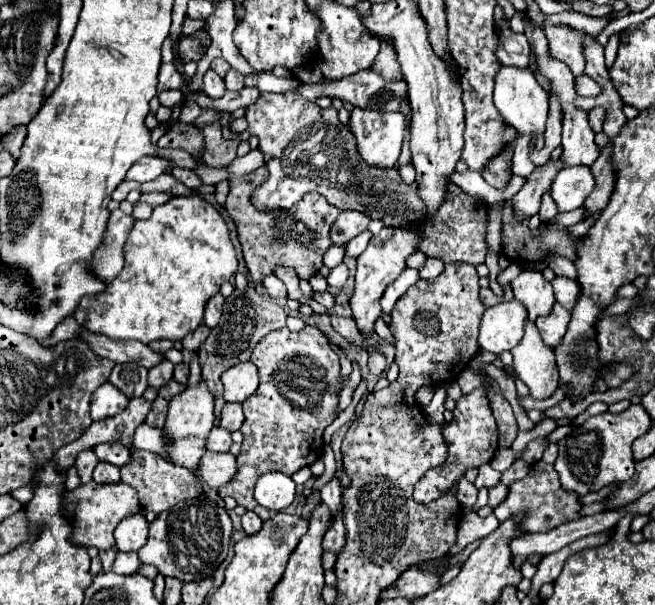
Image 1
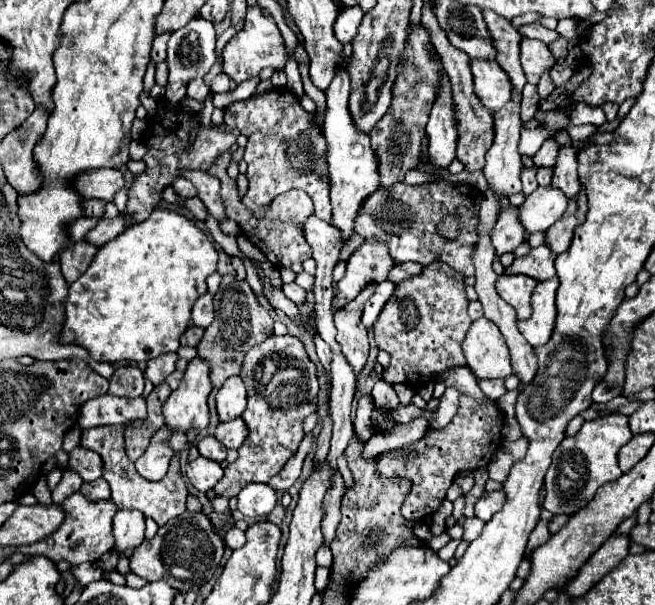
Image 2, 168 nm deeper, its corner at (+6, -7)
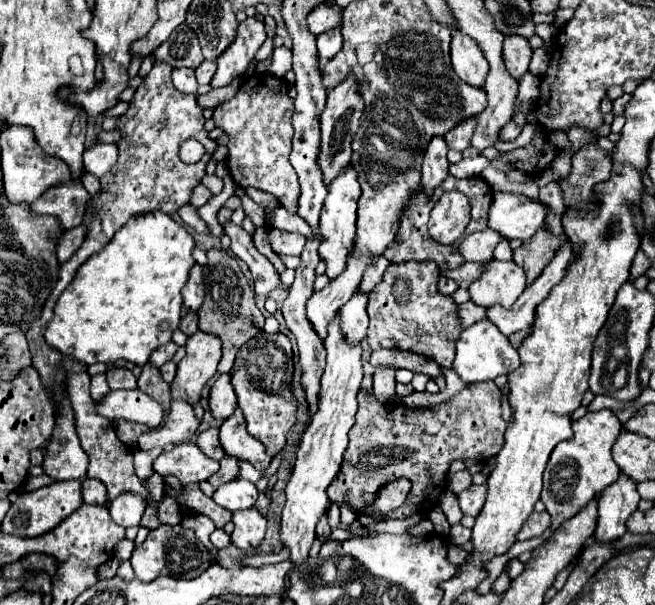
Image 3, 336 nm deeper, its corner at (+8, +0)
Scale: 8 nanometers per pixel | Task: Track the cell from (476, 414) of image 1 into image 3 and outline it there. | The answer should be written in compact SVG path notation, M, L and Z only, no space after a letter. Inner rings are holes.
M494 382L466 386L450 400L434 406L408 408L402 402L384 406L374 398L372 390L360 390L358 404L356 424L348 432L350 444L336 478L328 486L328 500L338 506L346 504L356 514L364 510L374 520L402 520L412 514L428 514L446 488L446 474L452 460L490 460L500 452L508 426L500 416L500 390ZM396 478L408 478L412 482L404 506L388 514L372 514L368 506L376 500L380 486Z

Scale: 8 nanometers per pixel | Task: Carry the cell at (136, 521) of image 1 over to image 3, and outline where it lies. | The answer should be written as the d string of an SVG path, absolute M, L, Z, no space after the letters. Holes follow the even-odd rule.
M124 494L116 498L116 502L110 502L110 516L116 524L128 528L128 526L138 526L140 518L144 514L146 502L140 498L140 494Z

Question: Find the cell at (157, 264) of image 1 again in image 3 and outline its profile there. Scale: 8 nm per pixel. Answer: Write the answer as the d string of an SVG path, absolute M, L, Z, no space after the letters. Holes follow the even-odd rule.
M148 212L148 214L142 214L142 216L136 216L136 218L130 218L122 230L118 230L112 238L112 242L108 242L106 248L102 248L100 252L96 252L92 258L88 258L88 262L84 262L80 266L80 270L76 272L74 280L66 286L66 290L62 292L62 296L58 298L56 306L54 306L54 318L48 322L46 326L46 342L48 346L52 346L54 350L58 350L60 354L64 356L72 356L76 358L78 362L84 362L86 366L90 364L96 364L96 362L104 362L104 364L114 364L116 360L126 360L126 362L132 362L132 364L138 364L138 366L144 366L144 362L148 362L150 354L160 348L162 344L168 344L172 340L172 332L178 328L180 324L180 310L182 310L182 288L184 284L188 282L188 274L190 274L190 268L196 264L194 258L192 258L192 250L194 250L194 238L186 232L186 228L182 224L178 224L174 218L170 218L168 214L164 212Z

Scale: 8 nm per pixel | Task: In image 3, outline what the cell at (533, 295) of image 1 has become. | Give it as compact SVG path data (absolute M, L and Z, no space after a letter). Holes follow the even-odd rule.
M490 260L484 268L484 272L480 274L478 280L474 280L470 286L468 286L468 294L470 294L470 300L474 304L480 304L484 308L492 306L492 304L502 304L504 308L512 306L520 294L524 292L526 288L526 274L520 266L516 266L514 262L498 262L498 260Z

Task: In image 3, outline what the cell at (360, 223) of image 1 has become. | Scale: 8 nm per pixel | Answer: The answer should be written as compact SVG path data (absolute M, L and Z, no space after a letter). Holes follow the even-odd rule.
M278 206L274 210L266 210L266 224L270 228L278 228L284 232L298 232L304 236L312 236L310 226L298 214L290 214L284 206Z

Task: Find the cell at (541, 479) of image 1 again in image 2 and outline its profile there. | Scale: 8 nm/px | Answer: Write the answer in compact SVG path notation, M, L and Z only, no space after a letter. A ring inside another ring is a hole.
M502 489L484 493L476 503L476 517L482 521L490 521L490 517L494 517L494 513L498 513L498 509L502 509L504 503L506 503L506 493L502 493Z

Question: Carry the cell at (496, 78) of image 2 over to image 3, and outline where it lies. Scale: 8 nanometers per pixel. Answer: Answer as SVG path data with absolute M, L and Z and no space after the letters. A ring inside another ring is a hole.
M454 30L450 42L450 56L454 72L470 86L482 88L484 78L488 74L488 60L484 58L482 50L476 46L472 38Z

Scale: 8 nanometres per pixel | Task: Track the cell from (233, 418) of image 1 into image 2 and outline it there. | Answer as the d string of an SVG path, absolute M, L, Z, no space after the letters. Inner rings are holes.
M238 417L238 419L232 419L232 421L226 421L226 423L220 423L216 427L216 433L214 437L224 445L224 447L230 447L230 449L238 449L242 445L242 441L246 439L246 425L244 421Z

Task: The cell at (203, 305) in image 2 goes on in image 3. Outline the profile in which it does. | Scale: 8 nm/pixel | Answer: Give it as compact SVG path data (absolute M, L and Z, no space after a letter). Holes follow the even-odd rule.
M196 264L192 266L192 274L182 290L182 298L184 298L184 306L188 310L198 310L202 300L204 300L204 282L202 282L202 266Z

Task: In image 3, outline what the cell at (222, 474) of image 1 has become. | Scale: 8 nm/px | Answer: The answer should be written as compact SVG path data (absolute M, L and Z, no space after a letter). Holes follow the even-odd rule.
M194 442L178 444L172 450L162 452L154 460L154 472L158 472L160 476L176 476L184 484L208 480L218 472L218 468L220 464L204 456Z

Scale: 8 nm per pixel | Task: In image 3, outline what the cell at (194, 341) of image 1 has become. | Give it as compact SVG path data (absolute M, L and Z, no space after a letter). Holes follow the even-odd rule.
M188 310L188 314L182 318L182 322L180 322L180 330L186 334L186 336L192 336L196 330L198 330L198 316L196 316L196 312L190 312Z

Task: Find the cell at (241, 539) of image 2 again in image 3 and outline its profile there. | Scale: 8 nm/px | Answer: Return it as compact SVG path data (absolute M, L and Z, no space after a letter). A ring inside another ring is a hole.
M214 530L214 532L210 534L210 542L212 542L212 546L214 546L216 550L222 550L222 548L226 548L226 546L230 544L230 536L228 536L224 530Z

